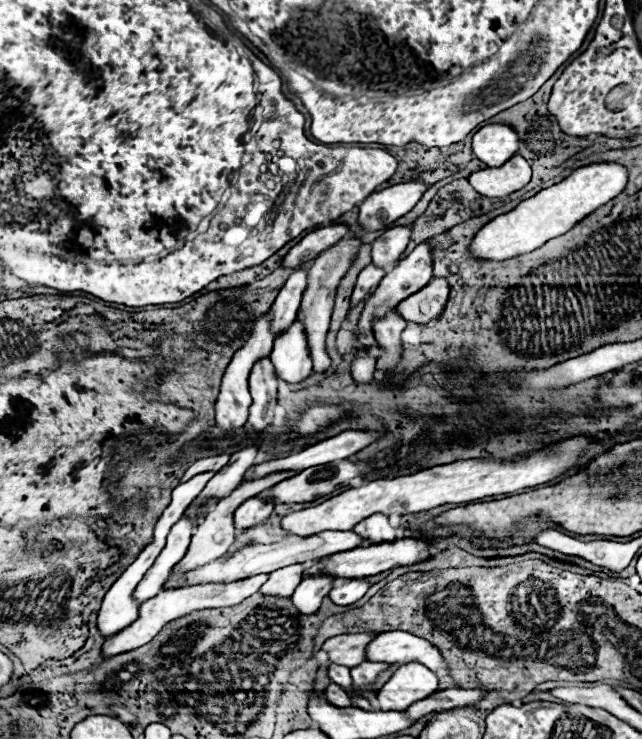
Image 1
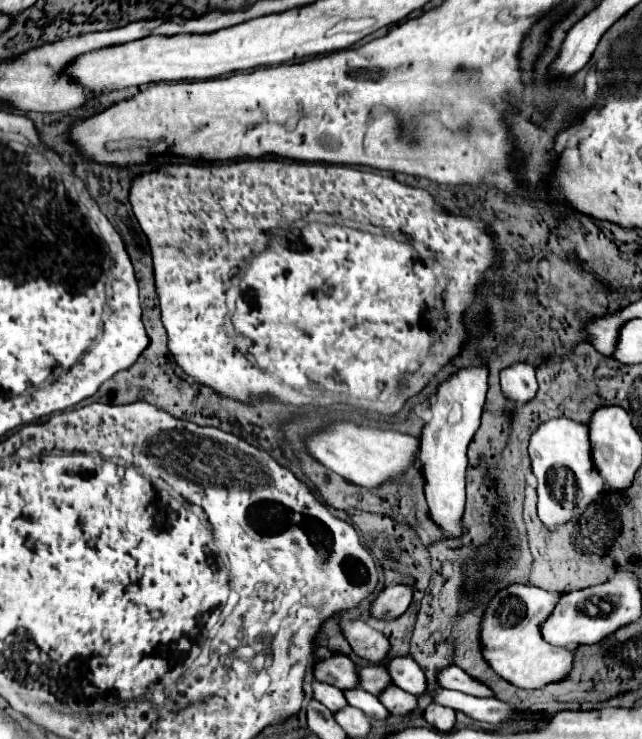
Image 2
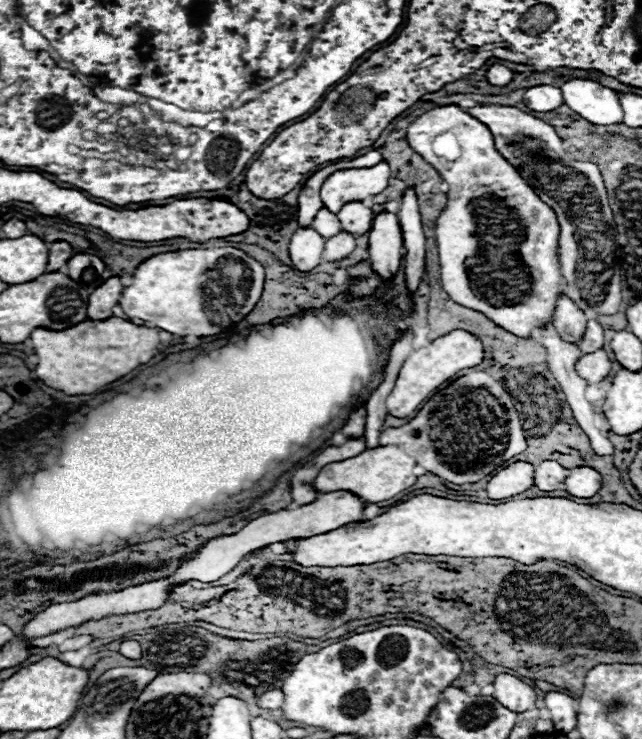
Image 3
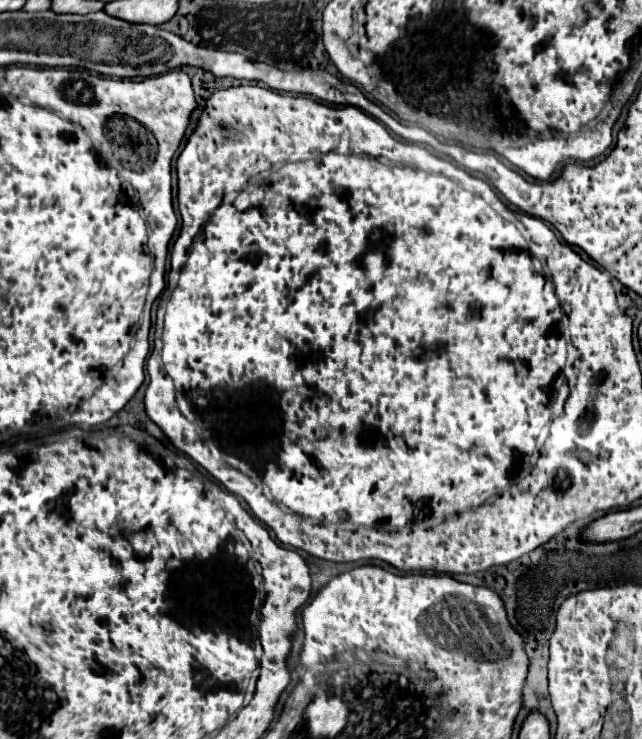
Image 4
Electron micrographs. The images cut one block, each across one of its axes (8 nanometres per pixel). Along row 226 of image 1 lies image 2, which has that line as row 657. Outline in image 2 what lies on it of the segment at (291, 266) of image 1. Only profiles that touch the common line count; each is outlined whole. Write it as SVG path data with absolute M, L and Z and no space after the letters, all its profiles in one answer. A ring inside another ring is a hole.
M332 652L326 658L320 658L314 664L314 678L318 682L332 684L340 690L358 688L358 672L354 662L348 656L336 654L336 652Z

